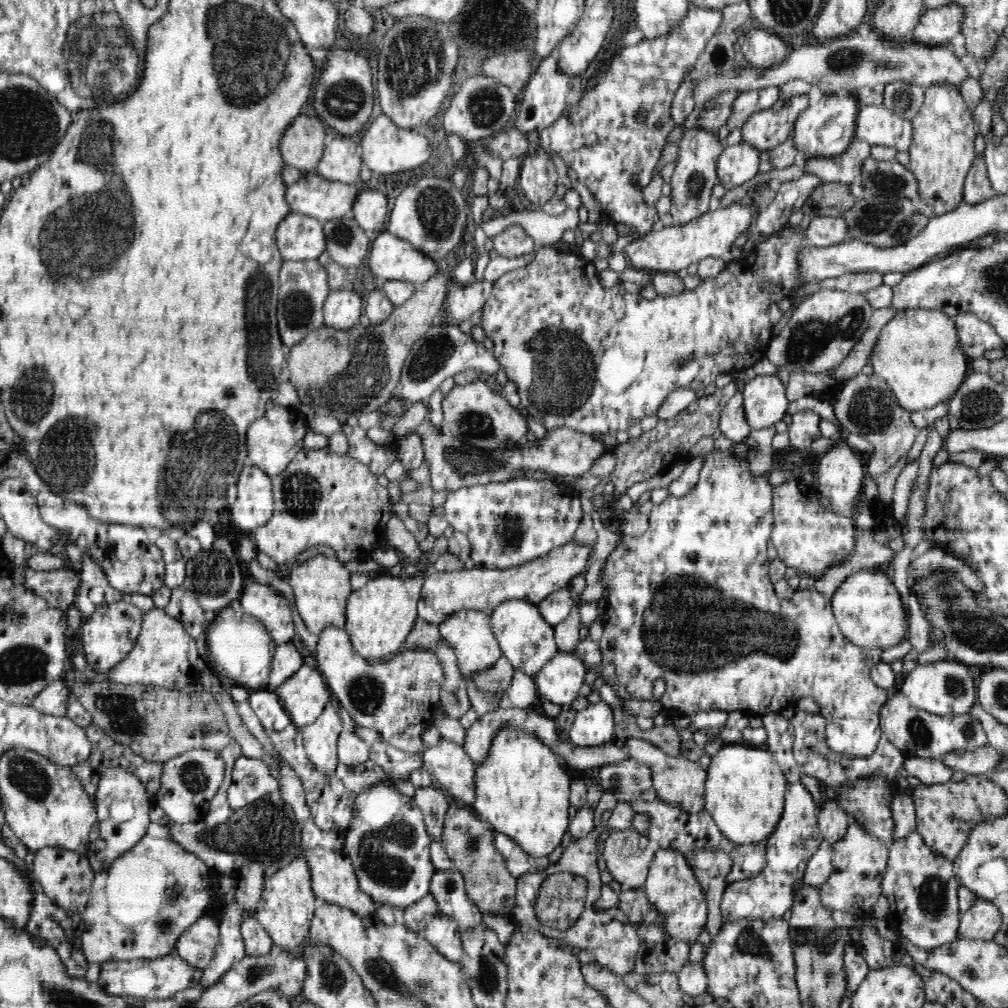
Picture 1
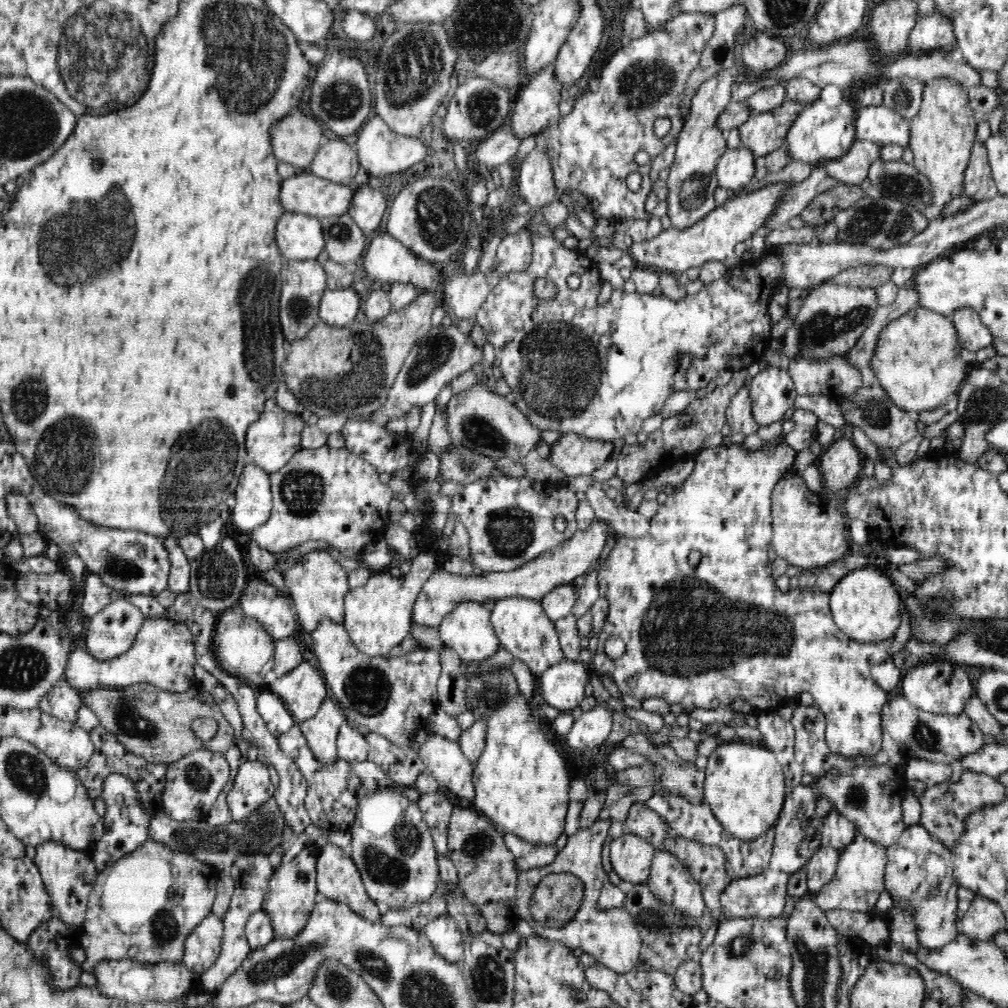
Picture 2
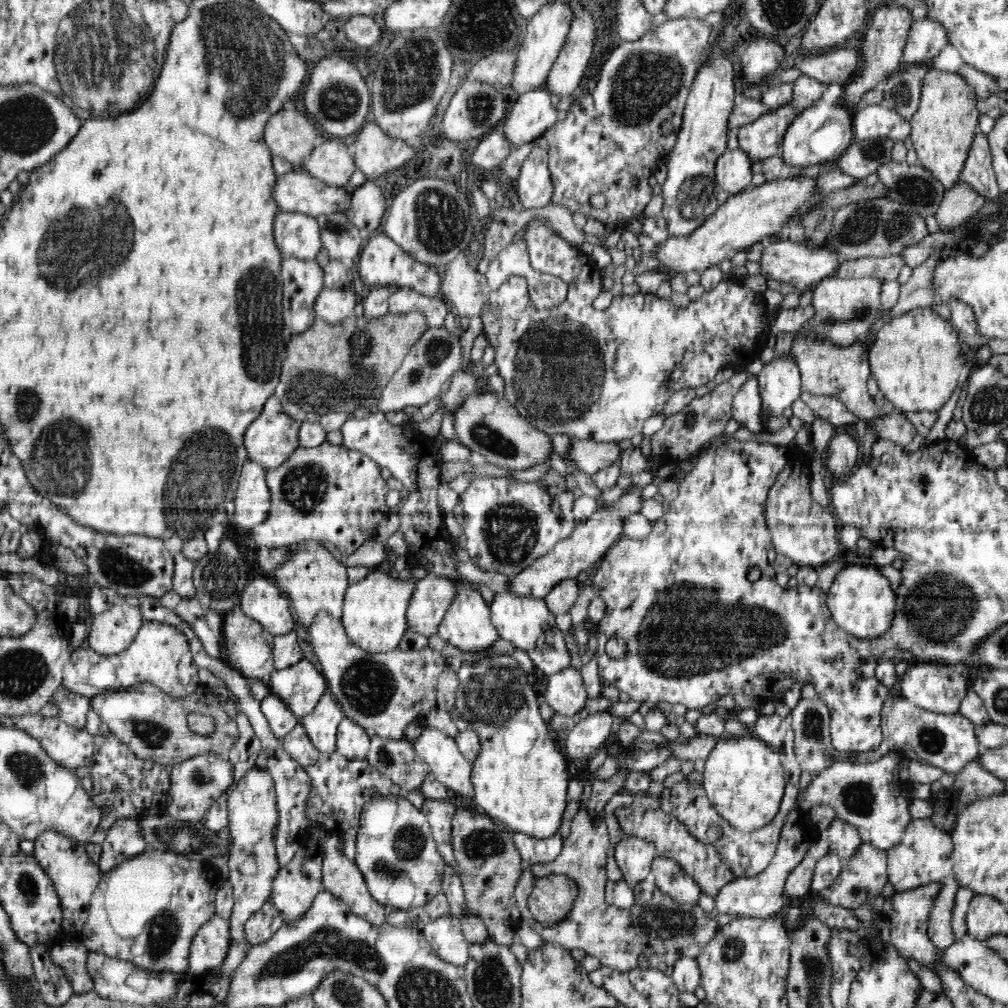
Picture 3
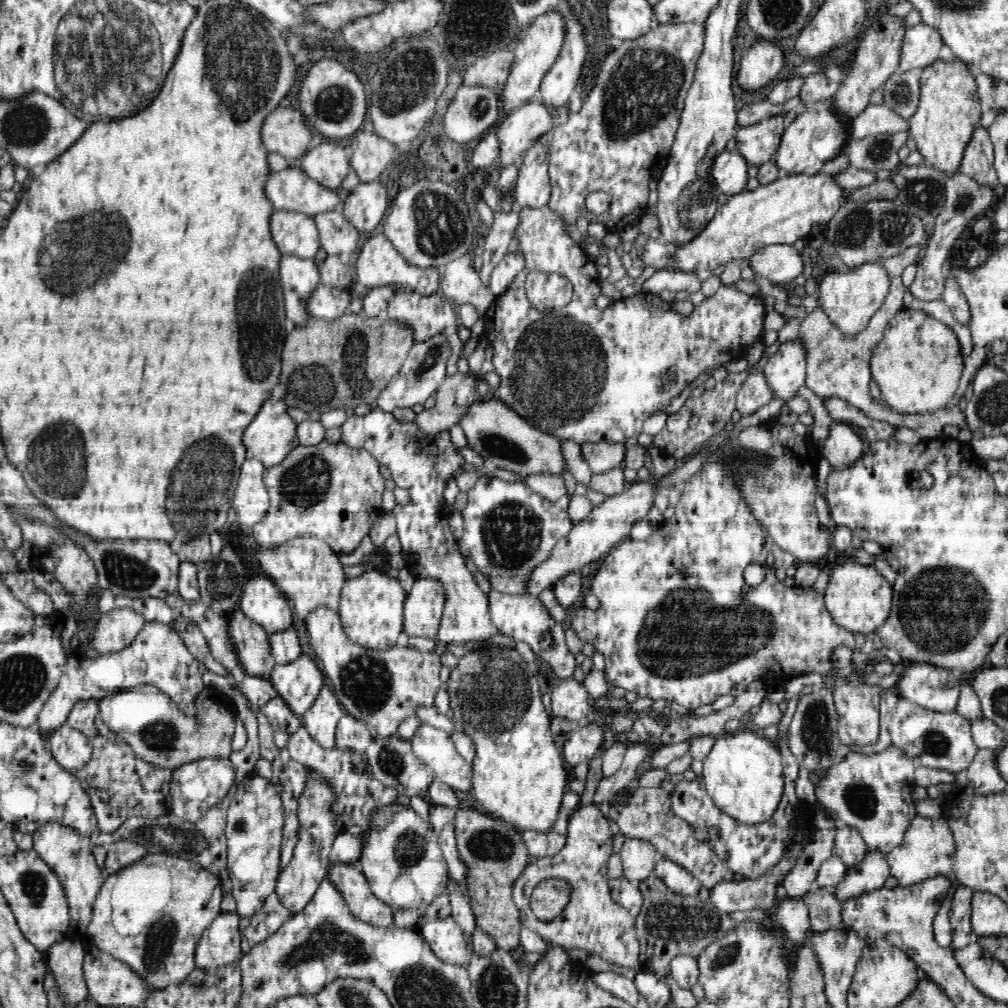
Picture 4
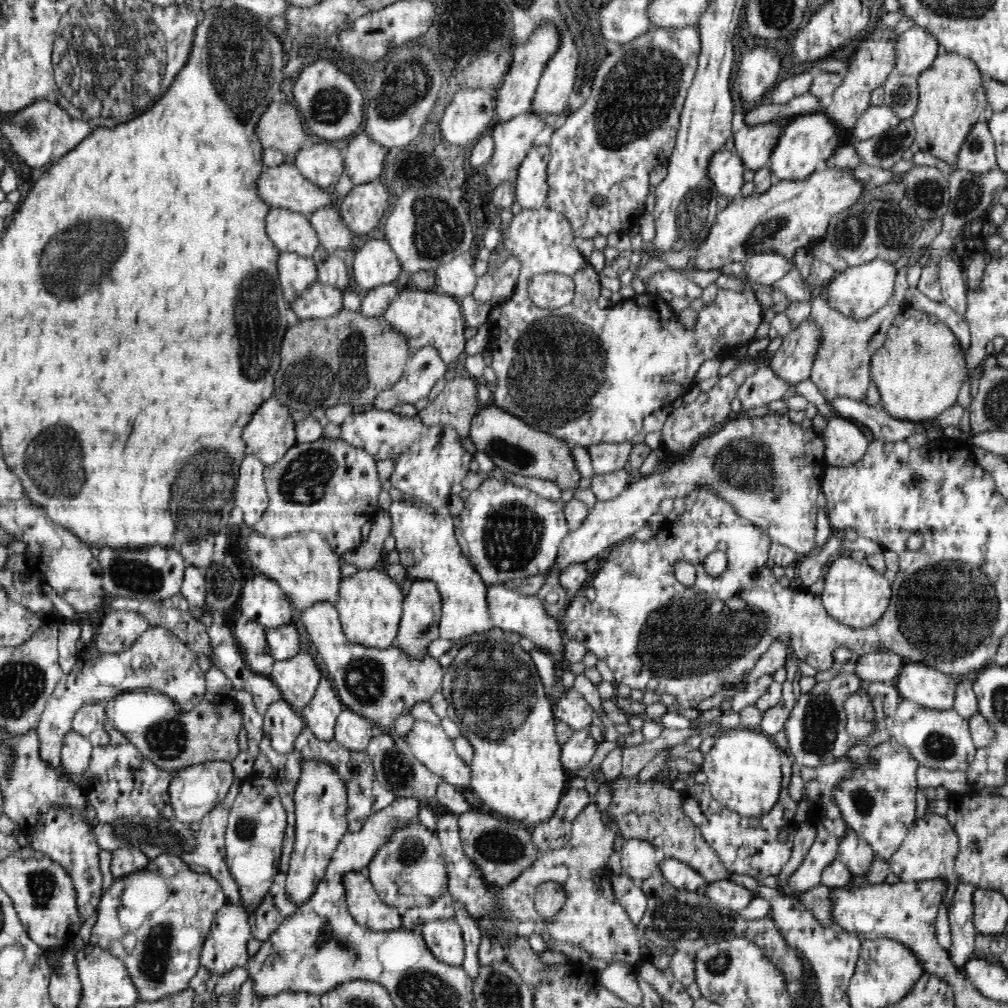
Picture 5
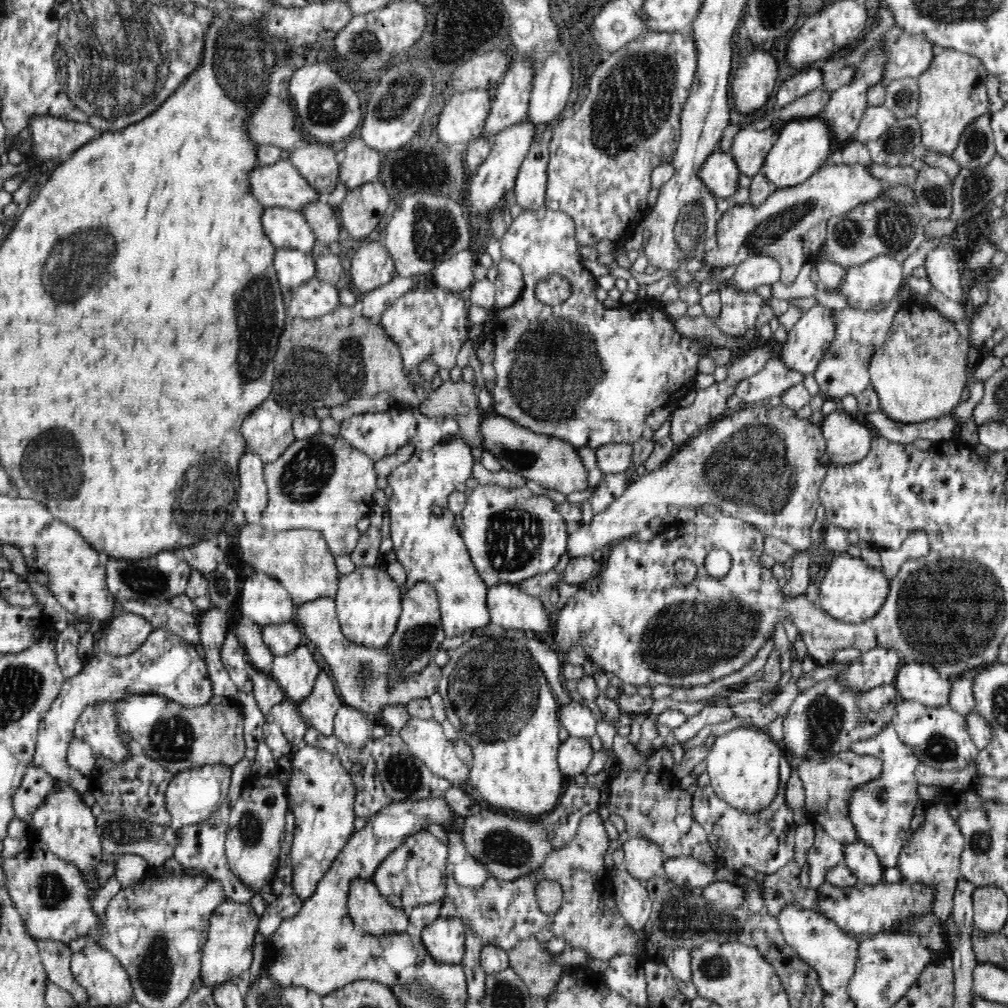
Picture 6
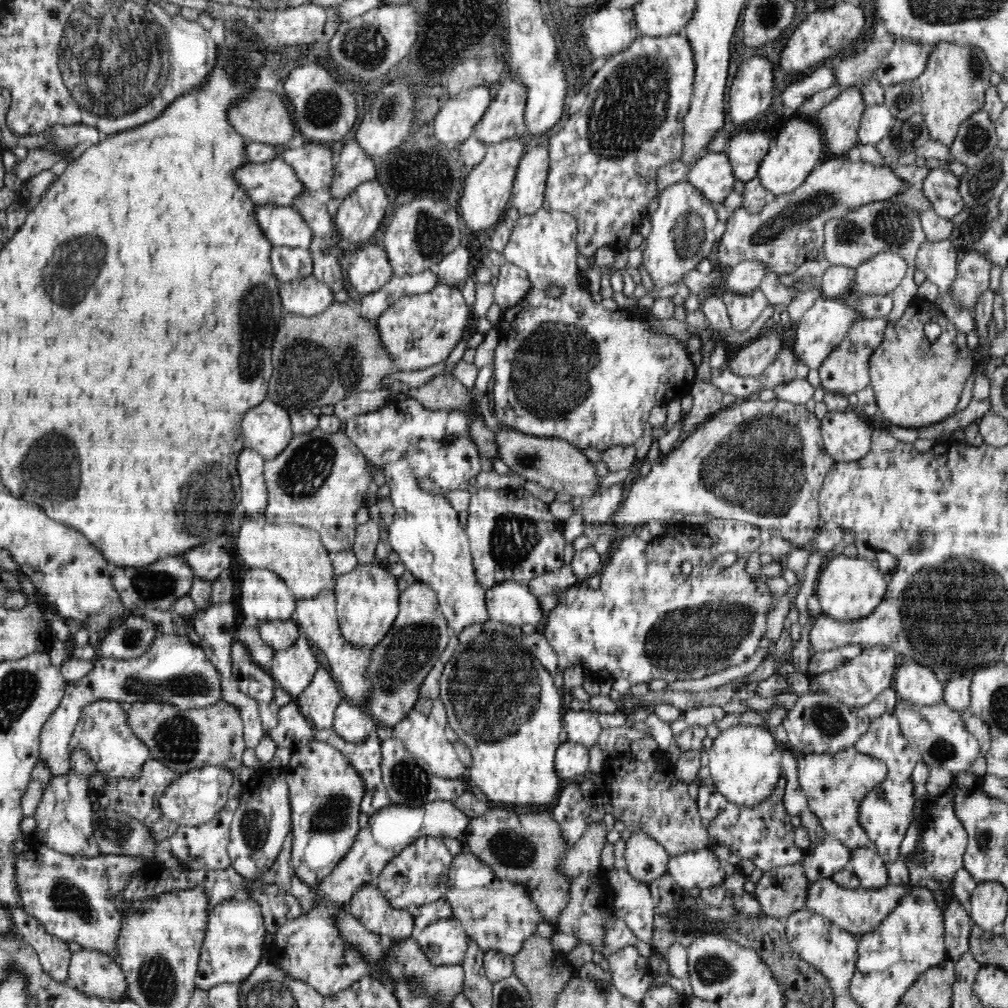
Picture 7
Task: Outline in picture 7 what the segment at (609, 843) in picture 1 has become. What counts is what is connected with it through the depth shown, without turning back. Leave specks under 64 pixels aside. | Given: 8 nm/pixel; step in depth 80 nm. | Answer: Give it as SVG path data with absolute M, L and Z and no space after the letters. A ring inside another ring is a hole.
M644 832L632 833L626 842L627 872L649 885L668 873L670 854L660 843Z

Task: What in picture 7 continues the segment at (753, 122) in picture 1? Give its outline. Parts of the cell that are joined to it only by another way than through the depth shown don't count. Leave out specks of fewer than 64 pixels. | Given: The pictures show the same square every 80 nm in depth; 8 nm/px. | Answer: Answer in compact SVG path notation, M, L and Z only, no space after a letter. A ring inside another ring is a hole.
M742 130L727 146L730 166L736 179L748 182L757 177L762 159L768 154L772 138L765 131Z

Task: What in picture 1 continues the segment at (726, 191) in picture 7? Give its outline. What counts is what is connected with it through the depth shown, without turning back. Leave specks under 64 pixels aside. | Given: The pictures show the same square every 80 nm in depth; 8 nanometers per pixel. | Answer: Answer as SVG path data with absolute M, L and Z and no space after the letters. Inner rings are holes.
M744 140L738 144L726 145L717 158L719 184L730 190L752 180L758 174L760 153Z

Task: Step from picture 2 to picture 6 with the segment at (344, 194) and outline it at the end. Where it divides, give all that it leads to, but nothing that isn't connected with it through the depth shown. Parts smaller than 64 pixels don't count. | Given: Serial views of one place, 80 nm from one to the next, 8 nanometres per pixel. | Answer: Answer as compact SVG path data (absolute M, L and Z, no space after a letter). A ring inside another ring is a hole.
M286 157L250 170L246 178L254 197L265 209L280 207L302 211L302 206L316 202L320 196Z

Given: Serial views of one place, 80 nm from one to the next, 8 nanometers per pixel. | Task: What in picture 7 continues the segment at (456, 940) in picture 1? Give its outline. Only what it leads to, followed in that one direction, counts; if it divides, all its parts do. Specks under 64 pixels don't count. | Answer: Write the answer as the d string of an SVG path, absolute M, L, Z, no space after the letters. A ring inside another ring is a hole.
M454 917L438 920L414 936L426 958L435 965L461 965L469 938Z

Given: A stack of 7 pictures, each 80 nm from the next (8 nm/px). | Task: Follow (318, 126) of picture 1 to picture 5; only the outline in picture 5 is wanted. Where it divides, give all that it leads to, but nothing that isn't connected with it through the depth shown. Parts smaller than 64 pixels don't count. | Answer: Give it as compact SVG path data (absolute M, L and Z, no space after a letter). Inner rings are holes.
M270 102L256 122L254 133L263 148L280 150L291 159L304 148L306 130L299 111L289 103Z

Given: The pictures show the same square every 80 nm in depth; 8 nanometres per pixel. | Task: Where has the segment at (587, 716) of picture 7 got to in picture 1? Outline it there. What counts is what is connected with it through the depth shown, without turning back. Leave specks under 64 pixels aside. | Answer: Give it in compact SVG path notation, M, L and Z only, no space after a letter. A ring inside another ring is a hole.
M558 652L533 676L542 700L554 704L571 704L584 686L588 668L575 654Z

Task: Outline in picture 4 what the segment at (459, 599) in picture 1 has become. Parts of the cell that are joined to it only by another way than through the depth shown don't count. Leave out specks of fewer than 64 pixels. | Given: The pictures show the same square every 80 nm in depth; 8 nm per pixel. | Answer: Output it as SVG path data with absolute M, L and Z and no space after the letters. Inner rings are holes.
M642 481L642 484L636 484L636 486L634 483L630 484L630 488L624 489L623 494L609 497L602 504L594 507L586 519L574 524L567 536L557 542L549 558L528 574L527 593L538 597L542 590L555 585L562 576L572 574L594 560L600 560L618 543L630 538L632 524L648 515L648 508L652 506L652 500L655 500L652 484ZM416 578L404 602L403 638L415 636L436 640L444 604L442 584L433 578Z

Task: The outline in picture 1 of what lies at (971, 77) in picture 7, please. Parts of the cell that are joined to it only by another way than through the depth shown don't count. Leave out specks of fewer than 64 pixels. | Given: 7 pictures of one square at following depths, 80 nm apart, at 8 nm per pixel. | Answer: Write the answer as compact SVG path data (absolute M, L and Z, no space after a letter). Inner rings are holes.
M937 83L926 87L922 106L911 120L912 142L908 169L915 174L920 212L929 219L942 216L963 203L963 186L975 162L974 139L977 125L957 85Z

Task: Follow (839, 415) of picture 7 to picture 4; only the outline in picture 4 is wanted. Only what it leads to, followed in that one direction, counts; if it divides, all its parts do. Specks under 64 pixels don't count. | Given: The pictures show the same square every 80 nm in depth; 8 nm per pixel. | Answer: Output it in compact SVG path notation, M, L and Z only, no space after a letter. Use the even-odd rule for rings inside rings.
M836 423L830 428L830 435L824 442L822 457L827 458L832 469L844 470L862 456L864 444L849 424Z

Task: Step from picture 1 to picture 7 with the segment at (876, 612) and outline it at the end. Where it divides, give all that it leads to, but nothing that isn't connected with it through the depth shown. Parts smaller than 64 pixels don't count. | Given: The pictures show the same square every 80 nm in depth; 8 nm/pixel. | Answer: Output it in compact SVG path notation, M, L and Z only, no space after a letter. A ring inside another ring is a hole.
M833 556L817 578L816 594L822 613L839 621L853 621L870 616L887 591L888 579L885 574L862 557Z

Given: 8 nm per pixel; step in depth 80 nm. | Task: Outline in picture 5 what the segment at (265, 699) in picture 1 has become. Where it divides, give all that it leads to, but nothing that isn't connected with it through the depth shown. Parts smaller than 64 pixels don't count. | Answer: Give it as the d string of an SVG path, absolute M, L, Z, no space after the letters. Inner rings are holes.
M284 699L272 702L263 714L264 734L270 737L272 748L279 753L294 752L293 746L303 731L305 722Z

